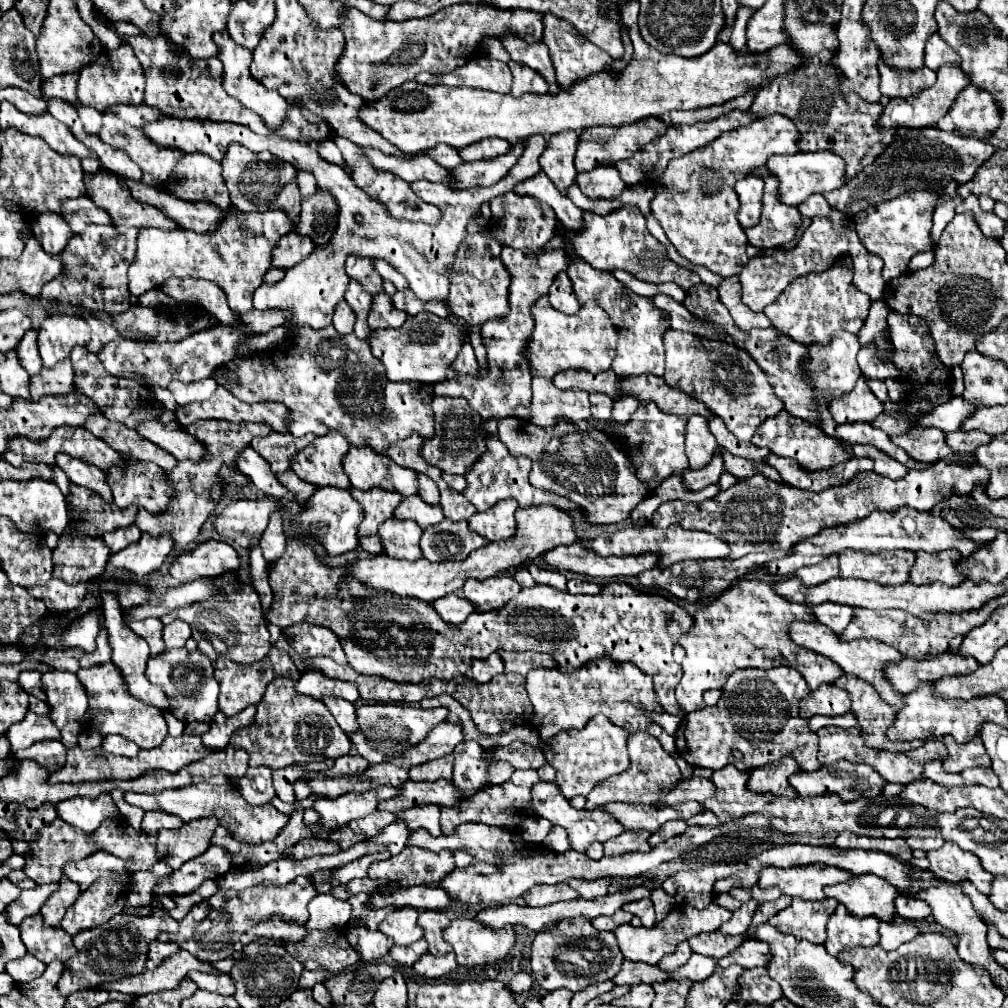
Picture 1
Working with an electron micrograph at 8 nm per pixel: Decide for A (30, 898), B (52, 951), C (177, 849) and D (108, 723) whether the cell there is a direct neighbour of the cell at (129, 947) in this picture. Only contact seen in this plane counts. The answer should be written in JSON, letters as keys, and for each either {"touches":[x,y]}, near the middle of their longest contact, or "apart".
{"A":"apart","B":{"touches":[75,949]},"C":"apart","D":"apart"}

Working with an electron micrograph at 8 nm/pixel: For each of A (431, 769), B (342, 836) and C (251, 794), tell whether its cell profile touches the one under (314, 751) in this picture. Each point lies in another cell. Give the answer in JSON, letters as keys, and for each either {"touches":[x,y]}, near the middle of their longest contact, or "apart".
{"A":"apart","B":"apart","C":{"touches":[261,766]}}

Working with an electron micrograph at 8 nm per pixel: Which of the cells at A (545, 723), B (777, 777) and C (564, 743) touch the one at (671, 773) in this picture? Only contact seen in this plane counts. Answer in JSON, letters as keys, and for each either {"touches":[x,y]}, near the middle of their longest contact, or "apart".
{"A":{"touches":[653,737]},"B":"apart","C":{"touches":[618,773]}}

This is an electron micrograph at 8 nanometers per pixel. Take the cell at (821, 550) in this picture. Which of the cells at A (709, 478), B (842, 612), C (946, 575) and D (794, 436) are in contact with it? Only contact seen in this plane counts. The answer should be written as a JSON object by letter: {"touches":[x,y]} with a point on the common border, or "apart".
{"A":"apart","B":"apart","C":{"touches":[941,551]},"D":"apart"}

